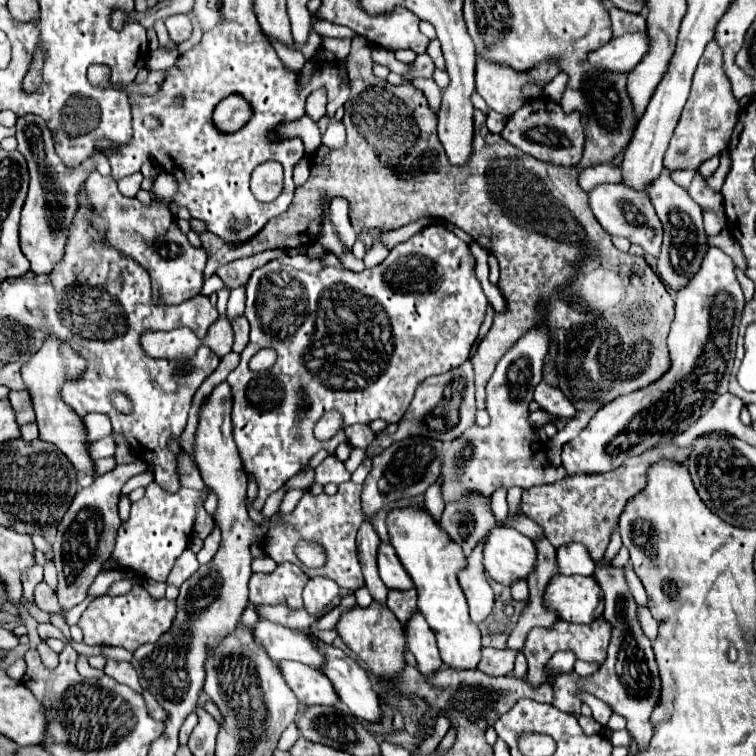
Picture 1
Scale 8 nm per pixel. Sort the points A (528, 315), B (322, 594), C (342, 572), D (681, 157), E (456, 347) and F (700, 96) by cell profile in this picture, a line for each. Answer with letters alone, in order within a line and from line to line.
A
B
C
D F
E

